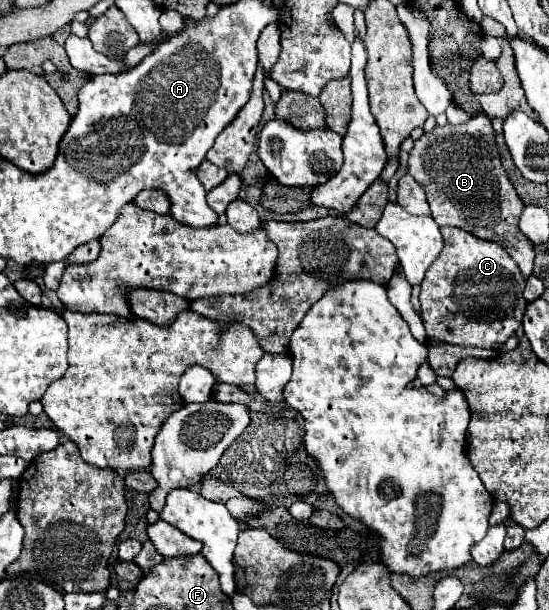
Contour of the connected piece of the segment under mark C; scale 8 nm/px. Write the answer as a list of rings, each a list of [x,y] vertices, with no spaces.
[[[445,226],[441,228],[445,248],[439,254],[439,258],[427,268],[425,278],[421,282],[421,320],[427,332],[429,340],[447,342],[455,346],[479,346],[479,348],[501,348],[521,326],[523,312],[527,306],[527,300],[523,298],[525,278],[513,258],[505,252],[503,246],[481,240],[461,228]]]

